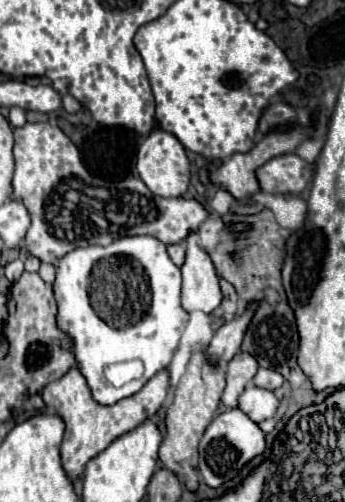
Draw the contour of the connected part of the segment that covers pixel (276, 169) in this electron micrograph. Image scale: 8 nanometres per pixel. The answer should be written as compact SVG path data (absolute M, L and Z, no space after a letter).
M283 154L257 168L257 180L261 184L261 192L299 194L313 178L313 172L315 164L305 162L297 154Z

